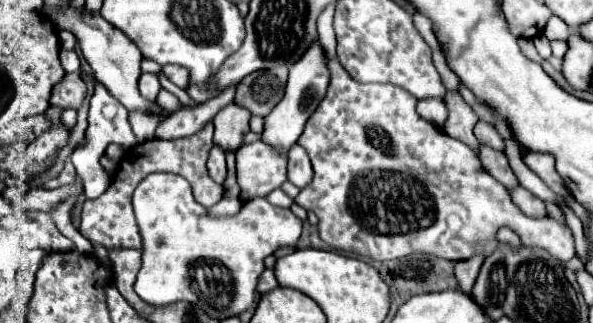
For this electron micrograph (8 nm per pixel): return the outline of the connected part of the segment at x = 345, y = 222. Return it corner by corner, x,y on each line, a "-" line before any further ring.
331,58
329,64
331,84
327,96
311,114
297,140
297,144
307,150
315,176
311,186
303,188
295,198
299,206
317,214
319,234
327,244
351,256
373,260
395,260
413,252
429,252
447,260
467,260
477,252
489,256
497,248
497,230
509,226
525,246
545,248
559,262
575,256
575,240
567,224
551,216
525,216
511,202
507,188
483,170
477,154
469,146
439,132
415,112
417,100
407,90
391,84
355,82
337,58

